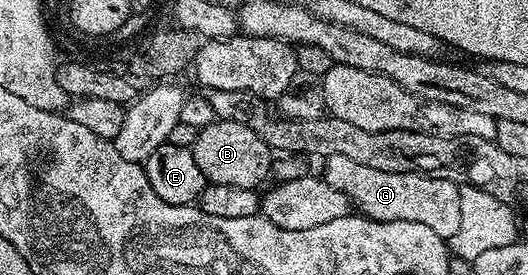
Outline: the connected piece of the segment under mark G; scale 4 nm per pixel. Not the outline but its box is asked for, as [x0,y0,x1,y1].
[324,156,460,240]

